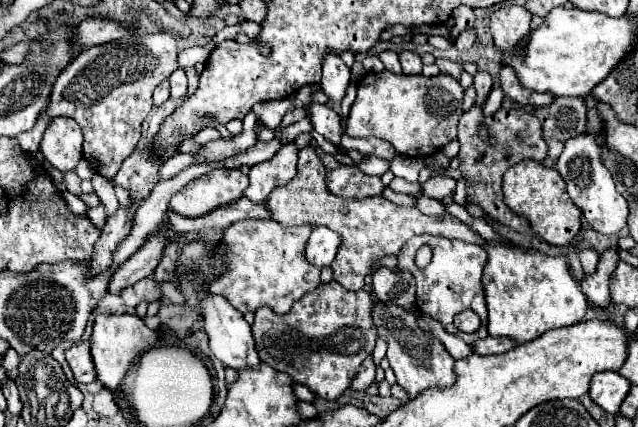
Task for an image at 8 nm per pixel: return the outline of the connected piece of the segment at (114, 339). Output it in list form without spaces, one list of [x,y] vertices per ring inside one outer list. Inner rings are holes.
[[[100,313],[94,321],[94,331],[92,331],[92,359],[96,365],[98,381],[114,391],[122,383],[126,371],[134,365],[134,361],[144,351],[148,351],[148,347],[154,347],[156,341],[158,333],[150,329],[144,323],[144,319],[138,317],[136,313],[122,313],[122,315]]]

